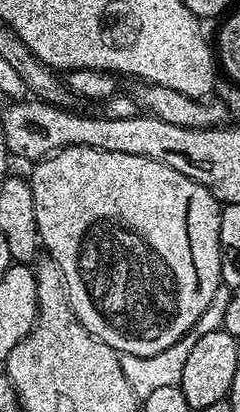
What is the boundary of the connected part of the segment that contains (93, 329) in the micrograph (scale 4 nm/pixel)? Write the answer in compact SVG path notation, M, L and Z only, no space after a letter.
M72 146L61 148L45 160L39 160L28 173L32 202L36 202L36 226L38 238L43 249L48 251L49 259L54 260L64 270L64 282L68 290L68 298L76 318L80 318L89 332L100 342L112 346L119 354L131 356L151 356L160 354L160 350L168 350L172 342L176 342L192 326L196 326L196 318L208 310L208 302L216 294L222 284L220 270L220 204L212 193L204 186L192 182L192 178L184 178L180 170L172 170L172 166L164 166L164 162L156 162L152 158L140 158L136 154L112 154L112 150L96 150L88 146Z

